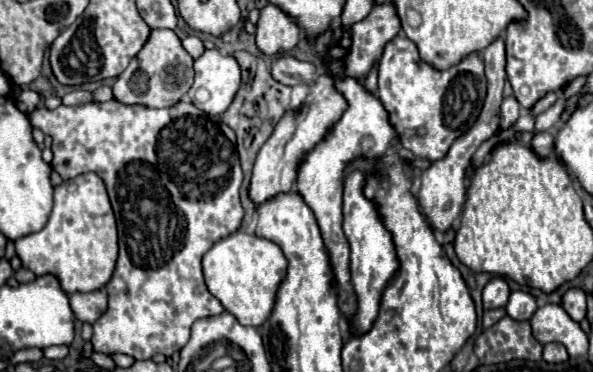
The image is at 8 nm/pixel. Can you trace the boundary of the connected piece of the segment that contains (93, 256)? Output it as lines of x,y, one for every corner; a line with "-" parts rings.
86,172
56,186
48,224
40,232
20,238
16,242
16,254
22,266
36,276
54,274
66,294
104,288
114,272
118,256
116,218
104,182
94,172

